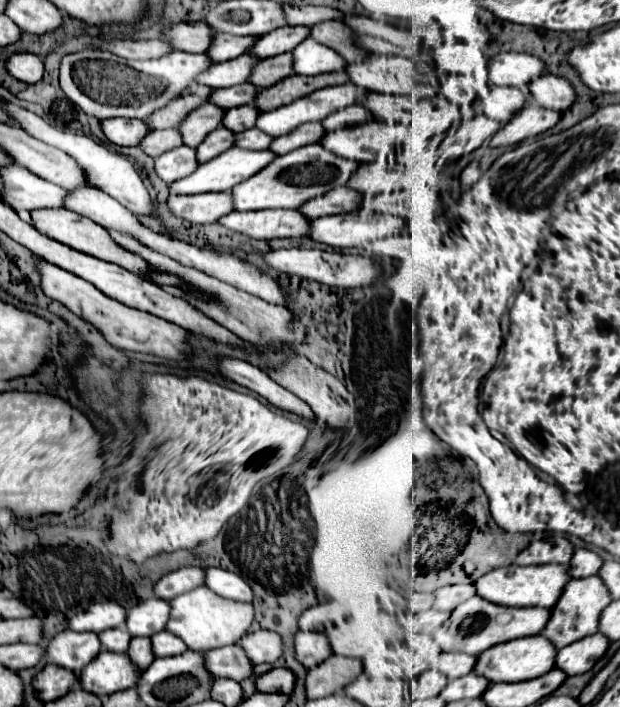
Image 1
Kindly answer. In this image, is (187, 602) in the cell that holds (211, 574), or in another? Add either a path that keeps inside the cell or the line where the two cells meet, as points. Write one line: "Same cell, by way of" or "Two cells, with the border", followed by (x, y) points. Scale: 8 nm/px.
Two cells, with the border (205, 586), (209, 587), (212, 591), (214, 591), (215, 594), (221, 595), (223, 598), (243, 602), (252, 602)

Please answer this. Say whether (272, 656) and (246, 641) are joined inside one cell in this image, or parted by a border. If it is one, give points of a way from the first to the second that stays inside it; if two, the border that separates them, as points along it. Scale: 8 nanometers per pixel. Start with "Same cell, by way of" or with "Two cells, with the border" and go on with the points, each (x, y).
Same cell, by way of (262, 644)

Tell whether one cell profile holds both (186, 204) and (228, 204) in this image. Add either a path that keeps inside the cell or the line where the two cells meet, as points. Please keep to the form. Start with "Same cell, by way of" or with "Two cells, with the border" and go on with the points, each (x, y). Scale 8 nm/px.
Same cell, by way of (207, 200)

